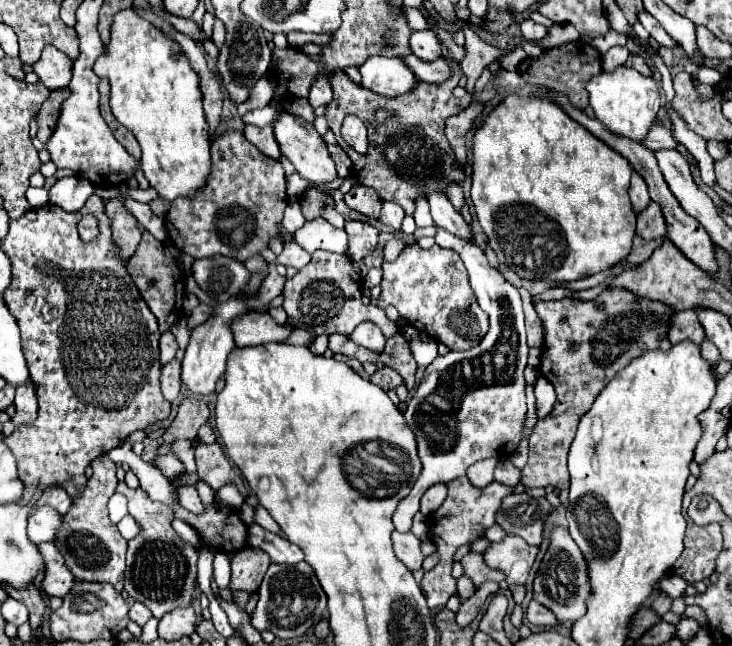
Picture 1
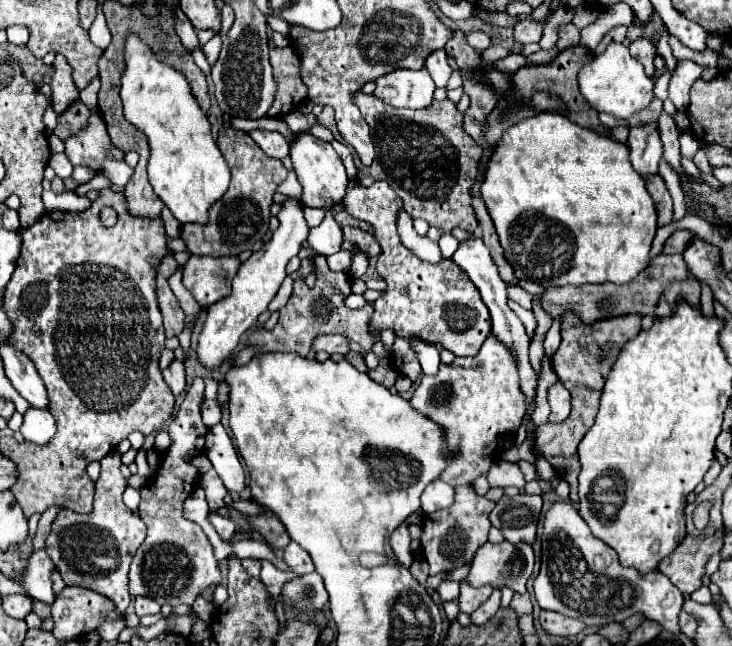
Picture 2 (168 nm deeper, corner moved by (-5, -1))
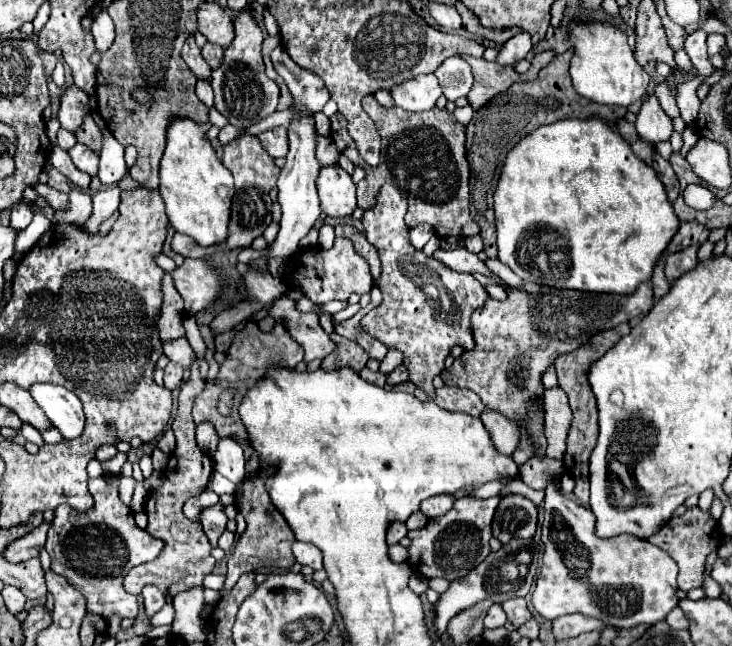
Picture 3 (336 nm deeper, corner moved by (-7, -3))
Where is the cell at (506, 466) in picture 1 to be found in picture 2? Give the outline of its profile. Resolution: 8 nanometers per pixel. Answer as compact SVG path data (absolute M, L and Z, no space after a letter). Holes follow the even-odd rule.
M496 460L496 462L490 466L486 478L488 478L488 484L490 484L492 488L516 486L516 488L522 490L524 484L526 484L524 474L520 472L518 464L514 464L514 462L504 462L504 460Z

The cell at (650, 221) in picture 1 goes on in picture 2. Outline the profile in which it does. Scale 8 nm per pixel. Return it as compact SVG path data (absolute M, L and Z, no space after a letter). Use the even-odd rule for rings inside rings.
M654 174L652 178L646 178L646 186L654 198L654 204L656 204L658 224L660 226L670 224L672 222L672 198L670 198L670 192L668 192L664 180L658 174Z

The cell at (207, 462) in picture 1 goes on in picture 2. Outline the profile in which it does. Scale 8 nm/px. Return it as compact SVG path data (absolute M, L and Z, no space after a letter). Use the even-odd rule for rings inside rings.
M208 470L208 472L202 476L200 486L206 490L206 498L210 514L218 513L220 508L226 506L224 497L228 494L228 491L222 480L216 476L214 470Z

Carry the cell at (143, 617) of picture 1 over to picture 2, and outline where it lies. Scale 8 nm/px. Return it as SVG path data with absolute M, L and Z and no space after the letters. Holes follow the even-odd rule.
M136 598L136 614L138 616L148 616L148 614L158 614L160 604L152 602L152 598Z

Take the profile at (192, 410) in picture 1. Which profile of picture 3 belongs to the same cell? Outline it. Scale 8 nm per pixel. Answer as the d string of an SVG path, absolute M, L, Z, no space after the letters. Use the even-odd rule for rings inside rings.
M196 360L192 362L190 370L192 370L192 374L190 374L188 382L180 388L178 414L172 422L172 432L176 436L176 448L162 472L162 484L148 496L146 506L144 506L144 512L148 516L146 532L154 538L160 538L164 542L164 548L152 562L140 564L126 574L124 588L136 596L142 592L144 586L152 584L152 586L158 586L166 598L174 598L180 592L202 586L202 580L206 578L206 574L212 572L212 568L216 564L214 556L210 554L212 546L210 546L206 534L202 532L202 524L192 522L182 514L184 502L192 496L202 494L210 480L210 474L212 474L212 458L208 454L200 452L200 448L196 446L196 438L194 438L196 424L192 420L192 404L194 404L194 398L204 390L204 382L200 380Z

